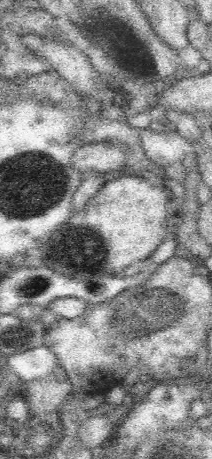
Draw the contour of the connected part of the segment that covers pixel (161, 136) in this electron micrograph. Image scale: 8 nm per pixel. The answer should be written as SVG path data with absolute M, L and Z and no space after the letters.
M146 127L140 131L140 141L142 141L142 147L146 149L148 159L156 167L182 163L186 159L184 155L194 153L190 141L186 141L172 127L168 127L168 131L164 131L164 133L158 133L158 131L152 131L150 127Z

